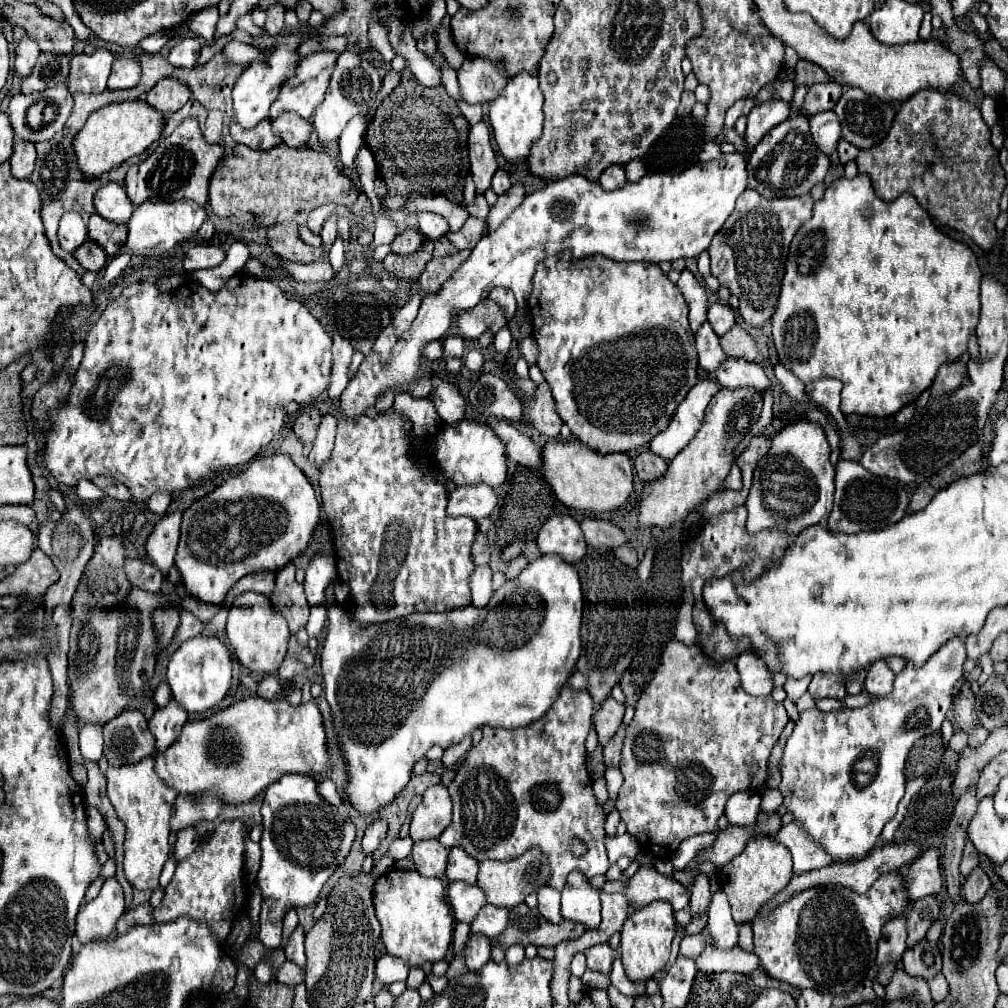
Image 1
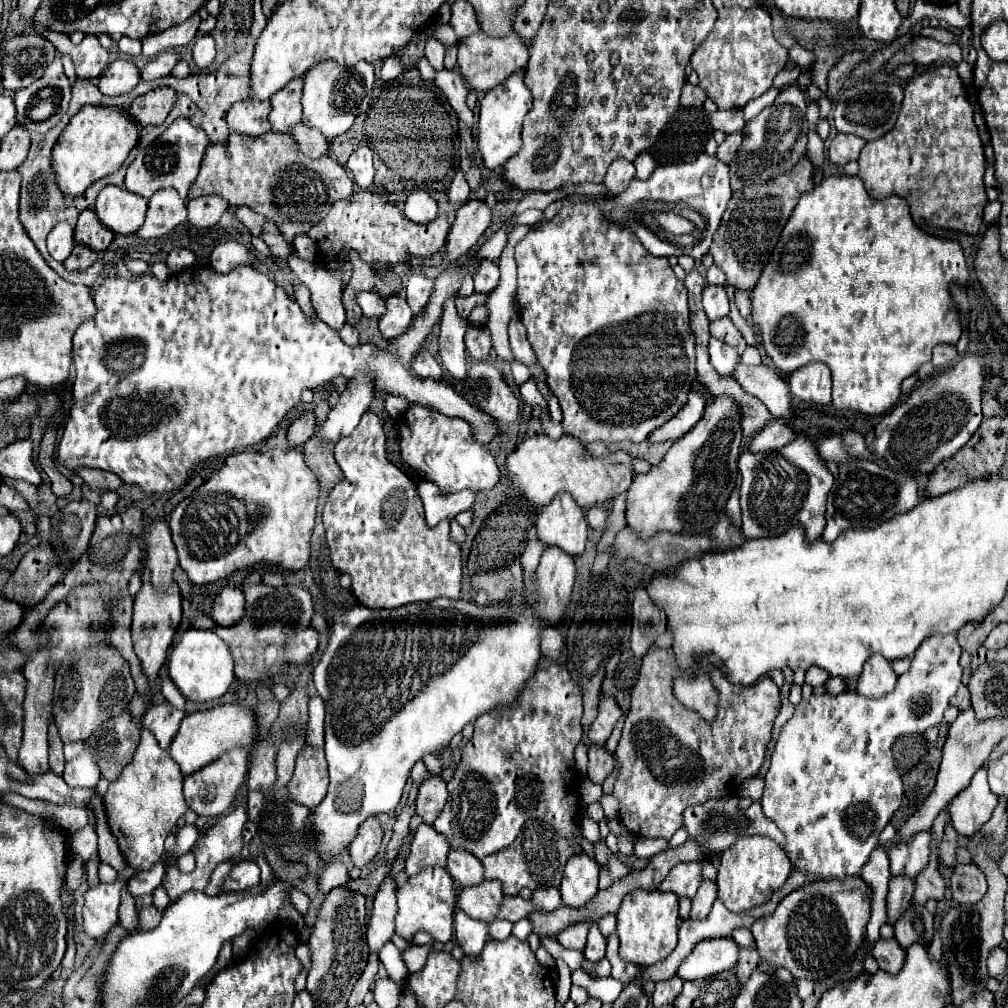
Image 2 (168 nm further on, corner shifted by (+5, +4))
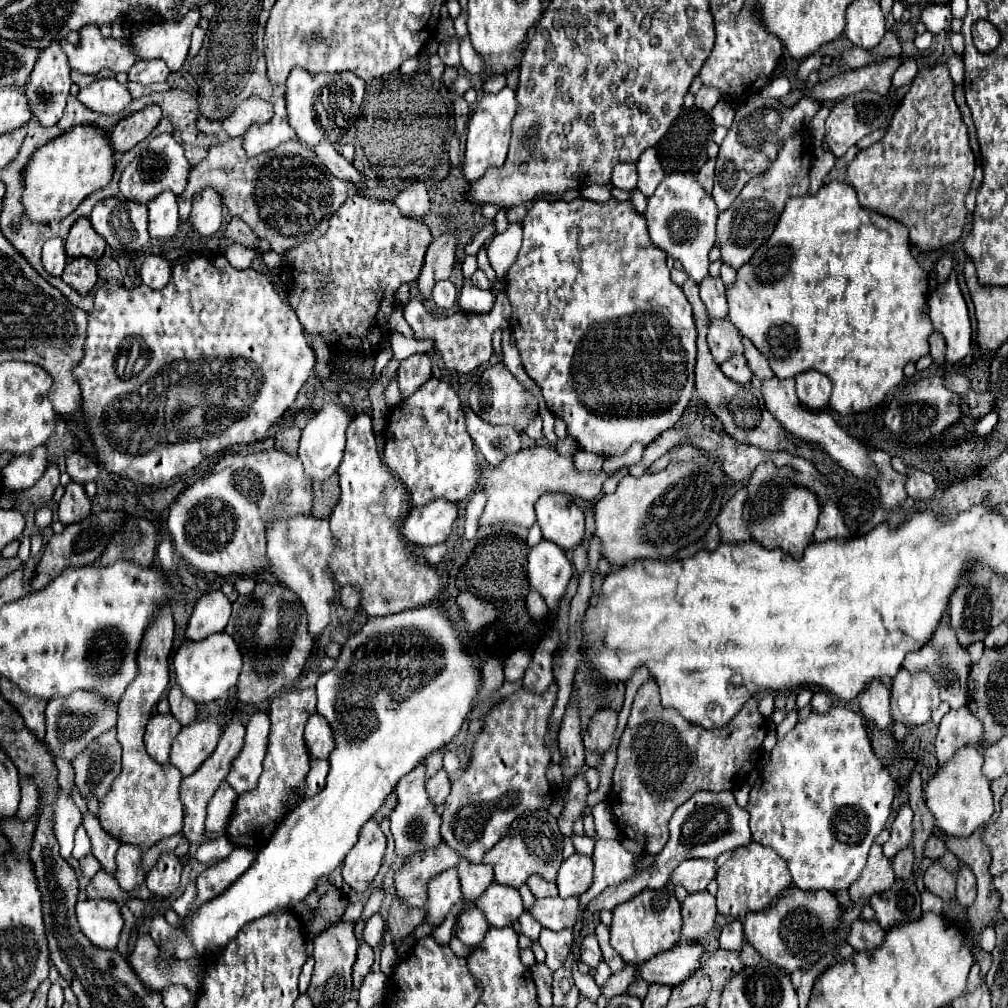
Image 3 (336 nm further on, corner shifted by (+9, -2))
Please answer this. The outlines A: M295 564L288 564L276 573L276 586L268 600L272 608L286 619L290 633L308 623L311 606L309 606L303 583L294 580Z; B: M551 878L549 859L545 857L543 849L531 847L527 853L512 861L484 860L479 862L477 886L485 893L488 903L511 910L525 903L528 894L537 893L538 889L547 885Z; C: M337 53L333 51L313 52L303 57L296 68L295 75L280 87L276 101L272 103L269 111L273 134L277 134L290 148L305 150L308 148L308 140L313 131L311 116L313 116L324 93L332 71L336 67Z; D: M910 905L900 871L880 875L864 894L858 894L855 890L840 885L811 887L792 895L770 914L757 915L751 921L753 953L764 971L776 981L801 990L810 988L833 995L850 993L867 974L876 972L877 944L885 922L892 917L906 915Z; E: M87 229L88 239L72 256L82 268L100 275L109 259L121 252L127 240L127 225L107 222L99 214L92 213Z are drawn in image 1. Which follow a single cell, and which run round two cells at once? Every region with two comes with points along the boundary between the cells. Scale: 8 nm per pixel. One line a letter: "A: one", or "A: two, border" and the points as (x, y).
A: one
B: one
C: two, border (271, 119), (284, 111), (292, 111), (301, 117), (310, 119)
D: one
E: two, border (88, 239), (95, 241), (110, 257)

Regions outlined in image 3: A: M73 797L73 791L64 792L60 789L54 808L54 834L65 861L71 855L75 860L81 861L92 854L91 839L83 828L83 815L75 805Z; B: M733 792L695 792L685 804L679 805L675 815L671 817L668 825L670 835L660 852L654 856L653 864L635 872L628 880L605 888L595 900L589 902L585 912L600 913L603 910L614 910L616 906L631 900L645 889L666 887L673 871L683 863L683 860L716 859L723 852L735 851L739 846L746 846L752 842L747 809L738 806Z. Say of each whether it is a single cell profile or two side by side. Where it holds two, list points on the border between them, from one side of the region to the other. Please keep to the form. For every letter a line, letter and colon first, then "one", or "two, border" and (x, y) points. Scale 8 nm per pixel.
A: two, border (81, 825), (73, 835), (72, 854)
B: one

